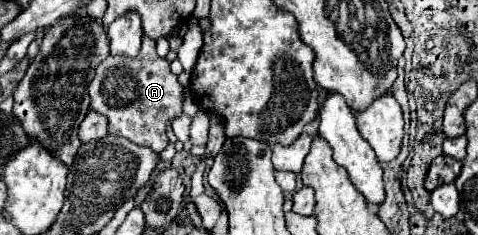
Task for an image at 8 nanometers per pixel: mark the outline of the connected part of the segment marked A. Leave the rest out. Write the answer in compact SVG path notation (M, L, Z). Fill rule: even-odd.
M143 37L141 53L135 59L117 59L117 71L101 71L99 65L95 79L89 85L91 109L109 119L109 133L125 137L137 145L149 145L157 153L161 153L169 143L165 135L167 123L181 115L181 91L183 87L179 85L177 75L171 73L169 61L157 55L155 41L149 37Z

